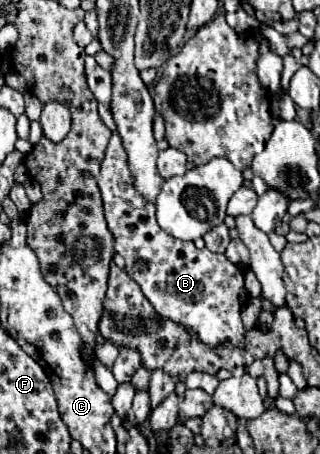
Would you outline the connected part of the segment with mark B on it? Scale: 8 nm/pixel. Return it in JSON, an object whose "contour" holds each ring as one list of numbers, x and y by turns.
{"contour":[[87,55,85,77,89,91,99,103,101,121,113,133,101,163,97,185,103,197,105,219,115,239,115,251,125,259,125,273,141,287,143,295,161,317,183,325,201,343,213,349,225,343,241,347,245,335,241,309,249,299,249,293,243,285,243,269,233,265,225,255,211,253,209,249,197,249,191,241,173,239,157,225,155,205,147,203,133,187,127,153,121,145,121,137,115,131,115,121,109,109,111,73,101,69,95,59]]}

